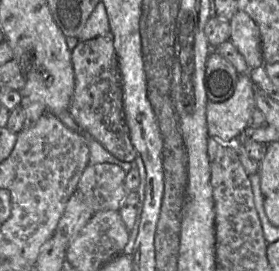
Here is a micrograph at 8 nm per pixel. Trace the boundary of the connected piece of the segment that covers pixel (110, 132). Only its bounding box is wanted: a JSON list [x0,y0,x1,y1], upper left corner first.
[68,32,138,162]

